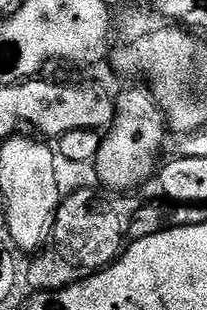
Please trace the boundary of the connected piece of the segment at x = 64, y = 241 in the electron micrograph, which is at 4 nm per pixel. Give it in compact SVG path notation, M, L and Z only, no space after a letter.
M94 188L70 192L57 210L53 241L63 255L64 261L73 265L77 275L100 273L112 265L123 252L121 236L127 233L127 218L117 215L121 209L121 195L99 197Z

